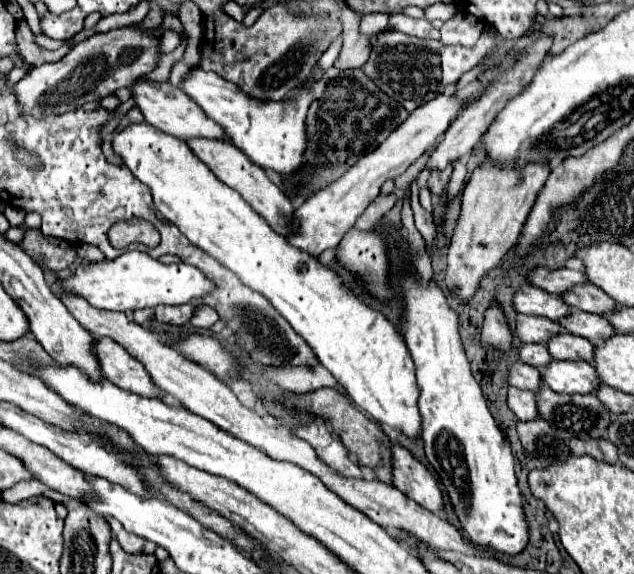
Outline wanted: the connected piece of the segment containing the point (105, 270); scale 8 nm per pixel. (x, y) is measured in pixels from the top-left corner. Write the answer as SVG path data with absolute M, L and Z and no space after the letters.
M126 252L116 260L104 260L96 264L80 264L72 276L64 278L50 286L54 294L60 290L68 290L84 296L92 306L102 310L140 310L140 308L156 308L158 304L178 306L184 302L192 302L196 298L204 298L214 292L218 286L196 266L178 262L178 264L162 264L160 260L150 258L144 252Z

